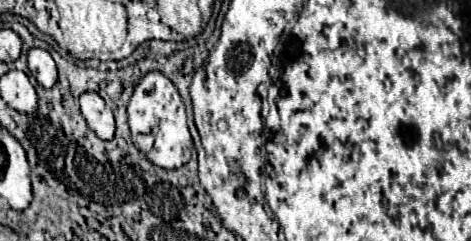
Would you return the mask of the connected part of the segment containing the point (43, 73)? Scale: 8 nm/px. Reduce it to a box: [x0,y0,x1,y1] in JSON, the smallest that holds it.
[27,47,57,89]

